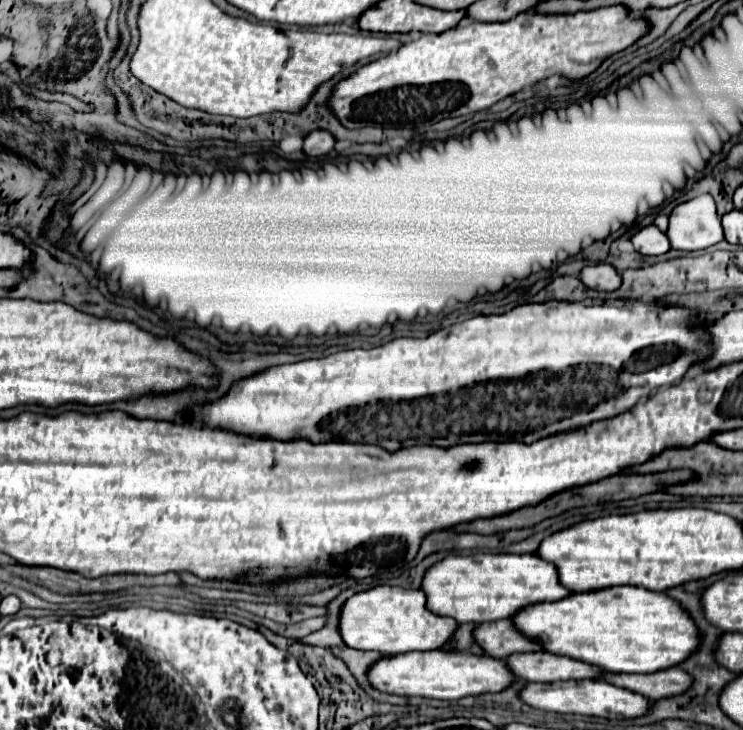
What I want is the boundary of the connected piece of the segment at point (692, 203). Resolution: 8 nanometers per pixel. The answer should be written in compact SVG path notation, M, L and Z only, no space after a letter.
M700 195L678 207L670 215L668 239L672 249L696 251L708 249L724 239L720 215L710 195Z

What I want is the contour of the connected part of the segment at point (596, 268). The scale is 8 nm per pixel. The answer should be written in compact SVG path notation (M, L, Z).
M608 263L588 265L582 269L582 281L596 291L616 291L620 287L620 273Z

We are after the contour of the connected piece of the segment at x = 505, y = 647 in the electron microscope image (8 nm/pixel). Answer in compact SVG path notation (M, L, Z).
M492 621L482 623L474 631L474 637L478 645L488 653L490 657L510 657L514 653L534 653L542 651L542 645L524 633L520 633L512 621Z

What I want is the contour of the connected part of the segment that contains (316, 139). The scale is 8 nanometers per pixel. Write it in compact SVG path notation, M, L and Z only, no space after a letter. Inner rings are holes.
M312 131L308 133L308 137L304 137L304 145L302 151L308 157L320 157L326 155L330 149L334 147L334 137L328 131Z

